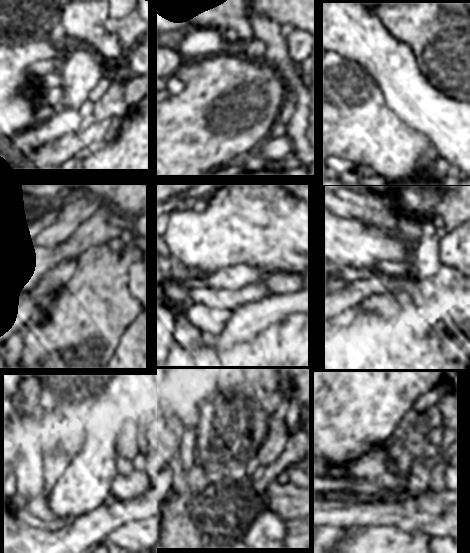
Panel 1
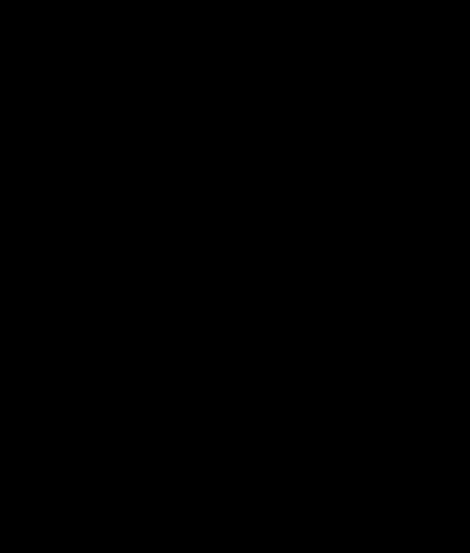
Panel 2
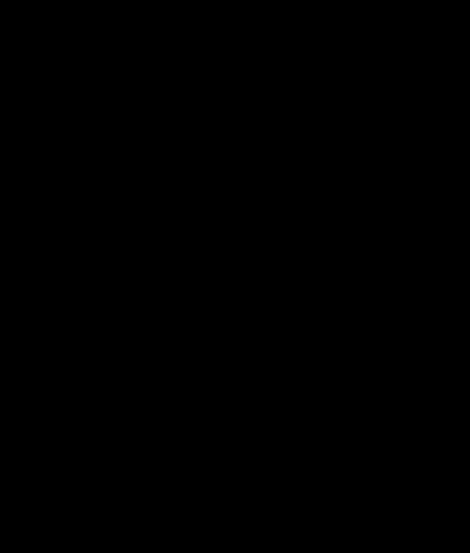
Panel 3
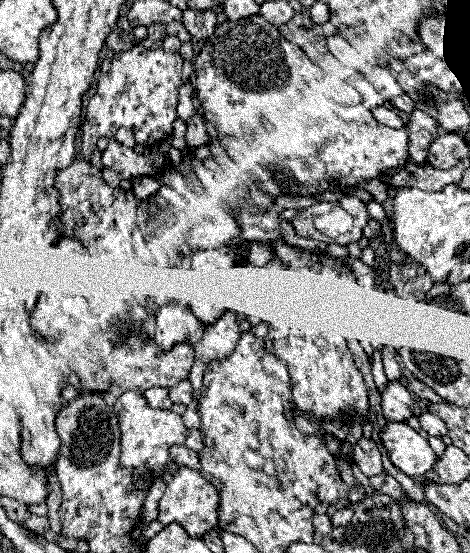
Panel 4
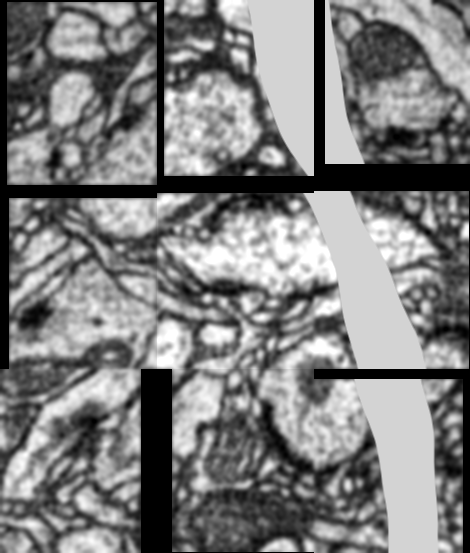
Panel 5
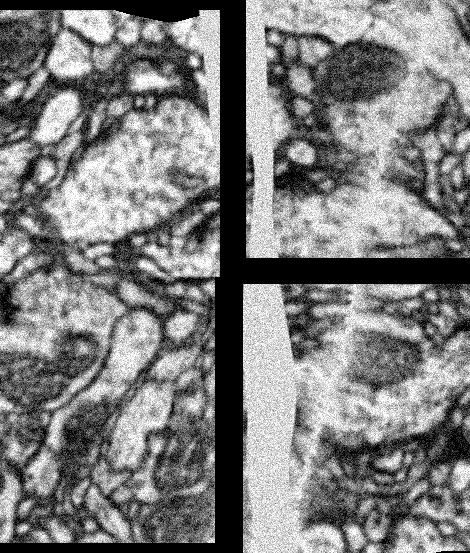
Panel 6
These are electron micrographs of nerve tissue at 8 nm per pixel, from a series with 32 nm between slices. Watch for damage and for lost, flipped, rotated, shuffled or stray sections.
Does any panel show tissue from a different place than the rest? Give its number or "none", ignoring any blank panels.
4

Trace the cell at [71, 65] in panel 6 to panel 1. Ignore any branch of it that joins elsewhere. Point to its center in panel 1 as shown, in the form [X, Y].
[87, 21]

